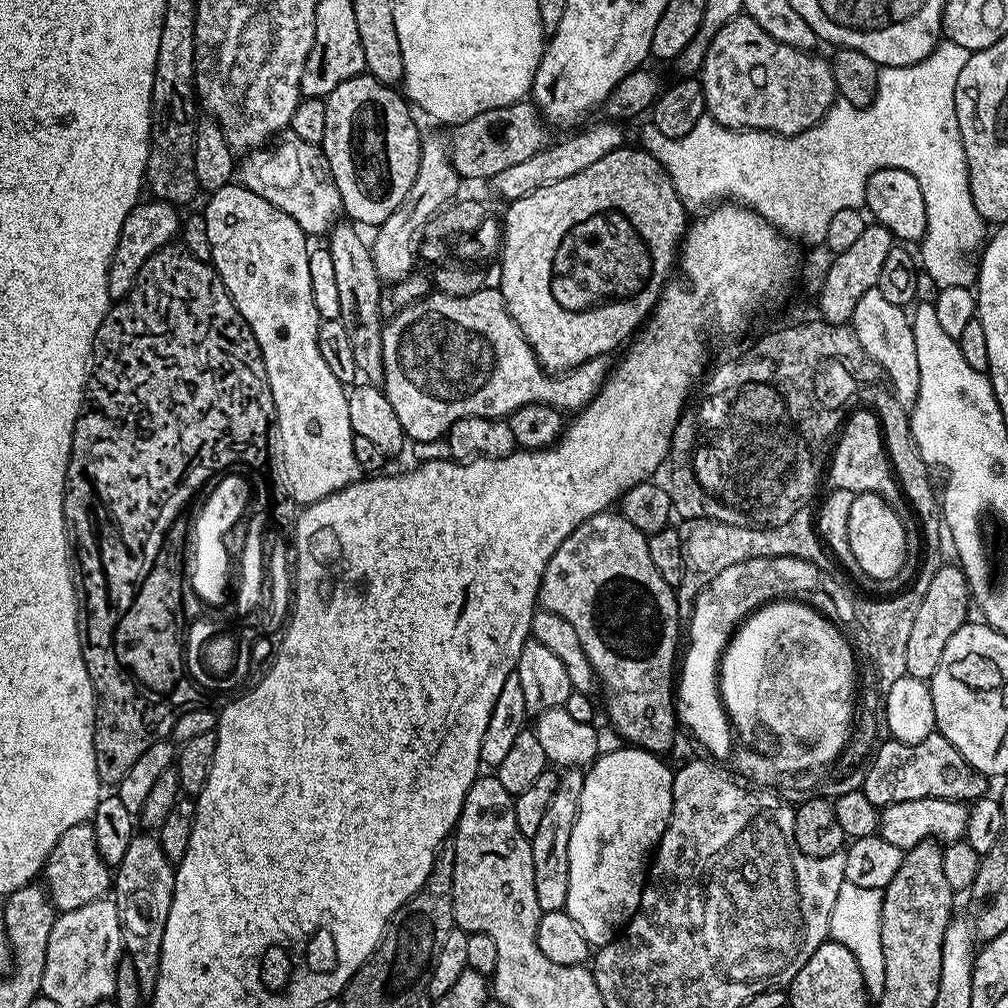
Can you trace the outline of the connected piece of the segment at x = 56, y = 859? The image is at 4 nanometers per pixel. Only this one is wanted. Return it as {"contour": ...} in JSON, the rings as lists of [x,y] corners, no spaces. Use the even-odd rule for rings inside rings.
{"contour":[[[91,823],[70,826],[70,830],[62,834],[44,864],[42,880],[57,913],[78,910],[78,906],[86,906],[86,902],[103,900],[109,895],[114,876],[98,852],[98,842],[95,841]]]}

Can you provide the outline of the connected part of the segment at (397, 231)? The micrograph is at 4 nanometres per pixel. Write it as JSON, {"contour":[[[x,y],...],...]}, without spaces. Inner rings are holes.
{"contour":[[[425,135],[420,142],[420,161],[414,186],[410,186],[398,210],[394,210],[394,214],[390,214],[390,218],[386,218],[386,222],[382,222],[375,229],[376,241],[373,239],[370,244],[374,266],[381,281],[401,280],[403,276],[409,276],[414,271],[415,264],[412,263],[416,256],[412,253],[412,243],[415,242],[416,235],[419,232],[421,235],[422,229],[437,212],[457,199],[456,191],[460,184],[462,185],[462,177],[456,173],[452,159],[448,156],[445,137]]]}

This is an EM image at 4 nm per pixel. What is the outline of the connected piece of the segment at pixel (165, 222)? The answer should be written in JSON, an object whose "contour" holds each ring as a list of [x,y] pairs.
{"contour":[[[155,198],[146,200],[137,203],[136,207],[130,210],[130,214],[120,231],[118,246],[114,250],[112,261],[108,267],[109,301],[115,302],[125,299],[133,291],[136,276],[142,270],[144,263],[161,247],[171,243],[181,229],[182,218],[175,205]]]}

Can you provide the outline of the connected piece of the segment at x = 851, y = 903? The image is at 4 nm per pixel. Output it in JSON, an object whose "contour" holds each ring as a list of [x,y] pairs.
{"contour":[[[844,883],[842,890],[838,890],[838,898],[834,902],[834,910],[830,914],[828,923],[828,935],[836,940],[858,962],[862,970],[862,978],[868,987],[869,997],[878,998],[882,994],[882,986],[886,978],[886,962],[882,958],[882,938],[880,937],[880,915],[882,914],[882,902],[884,893],[878,888],[866,886],[854,886]]]}

